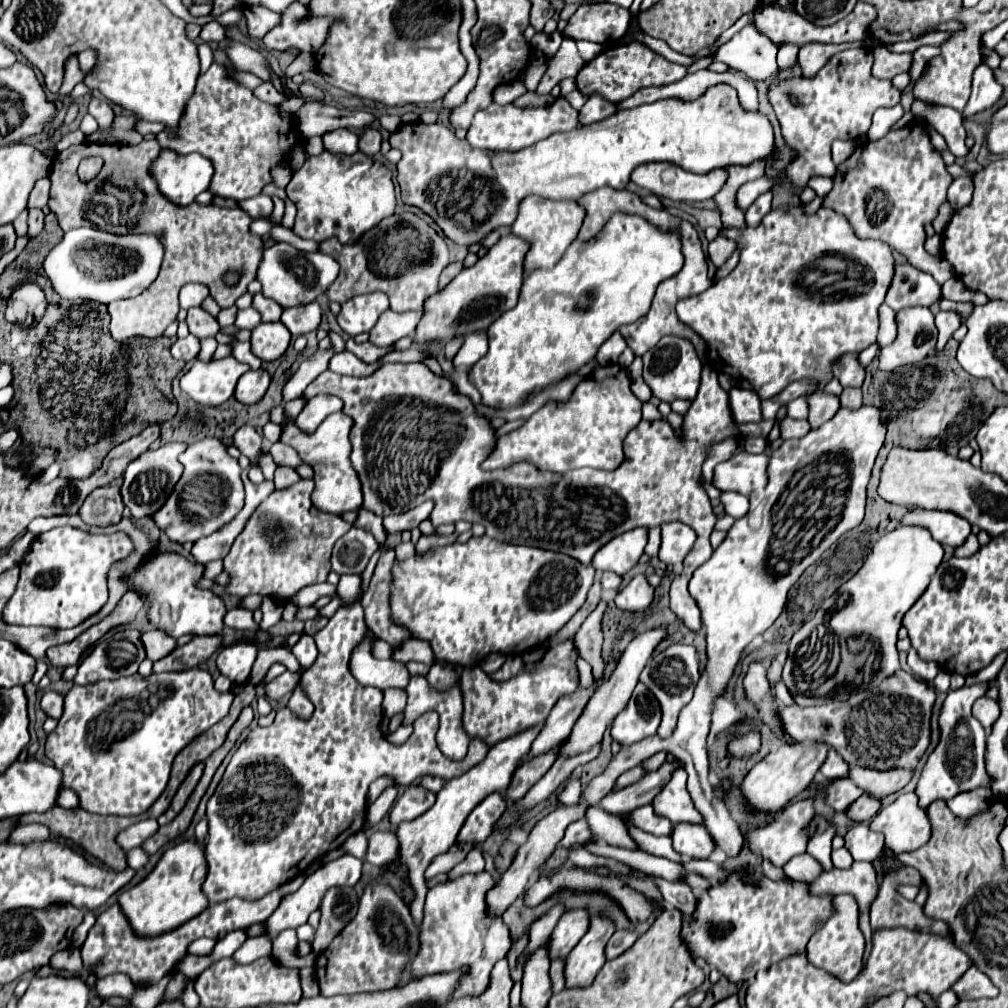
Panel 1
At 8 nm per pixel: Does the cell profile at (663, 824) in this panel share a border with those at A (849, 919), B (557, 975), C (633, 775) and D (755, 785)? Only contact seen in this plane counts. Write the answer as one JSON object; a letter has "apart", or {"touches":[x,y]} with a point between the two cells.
{"A":"apart","B":"apart","C":"apart","D":"apart"}

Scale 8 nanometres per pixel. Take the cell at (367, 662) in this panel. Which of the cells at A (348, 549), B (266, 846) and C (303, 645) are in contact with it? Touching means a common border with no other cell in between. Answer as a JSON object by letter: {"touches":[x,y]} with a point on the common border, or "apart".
{"A":"apart","B":{"touches":[355,677]},"C":"apart"}

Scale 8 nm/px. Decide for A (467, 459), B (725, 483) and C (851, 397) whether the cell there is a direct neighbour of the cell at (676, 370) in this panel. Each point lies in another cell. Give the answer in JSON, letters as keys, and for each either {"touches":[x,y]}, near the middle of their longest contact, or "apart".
{"A":{"touches":[699,383]},"B":"apart","C":"apart"}

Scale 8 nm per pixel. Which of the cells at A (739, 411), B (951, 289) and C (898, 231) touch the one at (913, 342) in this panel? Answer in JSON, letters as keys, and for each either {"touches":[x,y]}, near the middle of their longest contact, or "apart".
{"A":"apart","B":"apart","C":"apart"}

